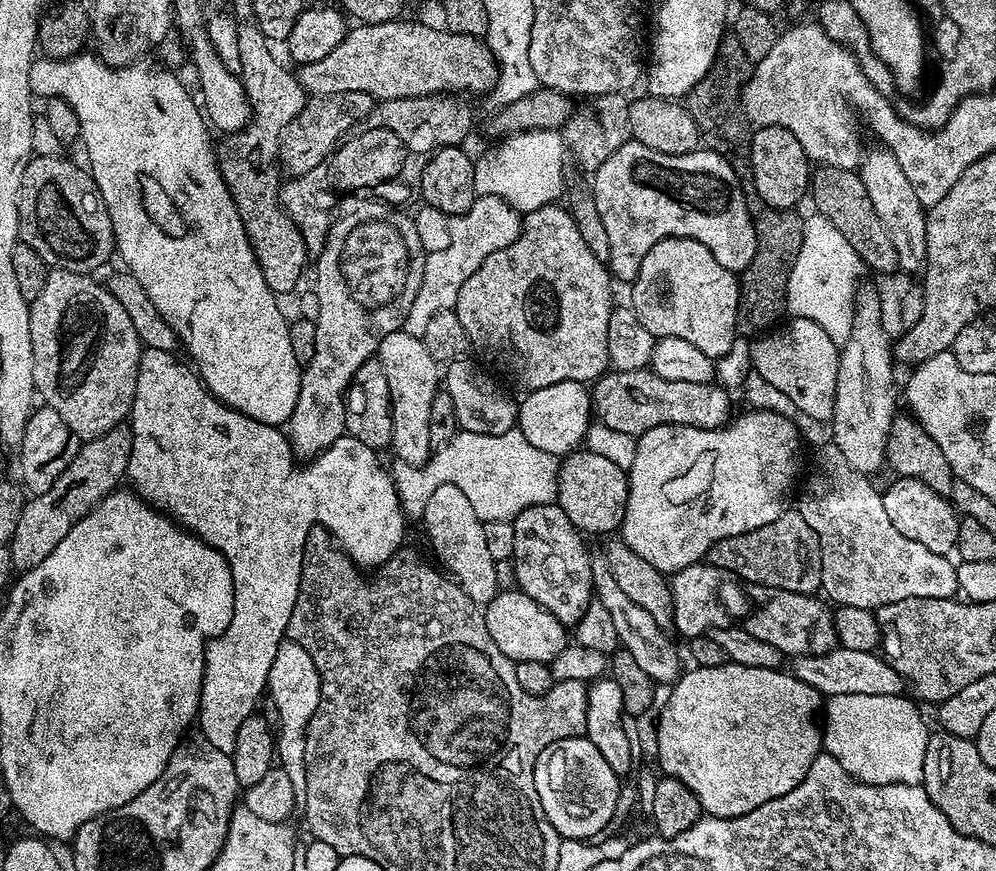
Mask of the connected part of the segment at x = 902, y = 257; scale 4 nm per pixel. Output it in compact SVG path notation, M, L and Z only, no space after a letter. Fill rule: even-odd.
M875 147L863 153L858 165L862 186L866 186L866 194L870 202L874 202L874 214L882 218L886 234L890 234L890 242L894 242L899 271L919 273L926 264L926 210L918 202L918 194L914 194L914 186L910 186L910 178L906 178L898 158L894 158L889 148Z

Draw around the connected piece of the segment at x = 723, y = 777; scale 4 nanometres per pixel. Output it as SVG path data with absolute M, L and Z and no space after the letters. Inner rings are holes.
M725 662L722 666L714 666L713 668L689 667L672 684L670 702L666 702L666 710L662 710L662 718L656 727L658 750L655 759L660 760L661 769L659 771L663 775L673 776L678 782L685 784L694 794L694 798L698 798L701 809L707 815L718 818L734 818L742 814L750 814L750 810L758 810L758 806L762 806L782 794L790 794L790 790L794 790L794 786L798 786L798 782L802 782L806 778L810 766L822 752L822 728L818 723L818 713L821 708L822 697L819 692L814 690L814 686L806 686L806 682L802 682L788 670L755 668L731 662Z

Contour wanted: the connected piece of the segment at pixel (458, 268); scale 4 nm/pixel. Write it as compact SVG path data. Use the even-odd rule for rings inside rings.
M477 196L474 206L461 216L450 219L450 246L446 250L434 250L424 257L424 273L420 292L414 298L414 306L410 306L408 319L404 321L403 331L412 336L423 337L426 334L426 325L433 320L438 310L453 310L458 302L458 290L498 250L510 246L520 233L522 223L521 213L511 208L502 198L493 196Z

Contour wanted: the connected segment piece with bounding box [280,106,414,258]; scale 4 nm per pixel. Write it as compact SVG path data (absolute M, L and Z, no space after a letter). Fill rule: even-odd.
M373 107L372 113L365 120L359 120L336 151L330 153L318 166L314 166L314 170L283 181L280 205L288 211L288 216L298 226L306 242L309 257L319 256L324 249L324 240L333 222L328 211L343 196L348 196L351 192L364 192L367 188L379 189L380 183L394 180L394 176L400 174L404 166L412 166L412 140L406 140L400 130L386 124L384 118L386 116L382 116L382 109Z

